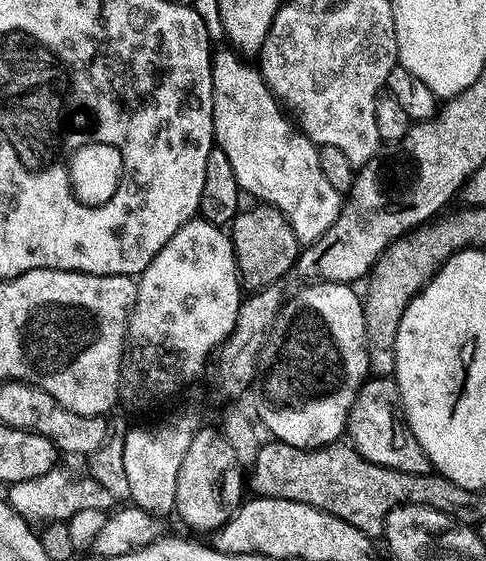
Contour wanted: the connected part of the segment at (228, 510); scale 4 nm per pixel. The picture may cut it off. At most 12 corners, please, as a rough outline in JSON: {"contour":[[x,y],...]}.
{"contour":[[200,427],[174,511],[214,534],[245,503],[245,471],[218,427]]}

